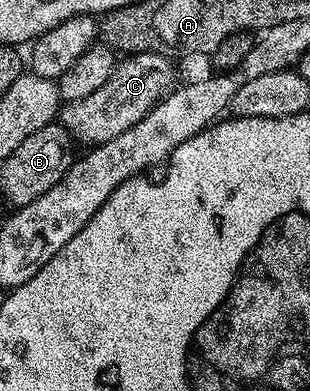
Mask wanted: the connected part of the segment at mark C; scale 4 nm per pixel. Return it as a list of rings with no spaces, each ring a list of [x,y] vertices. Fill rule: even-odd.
[[[131,54],[115,65],[104,88],[96,88],[92,96],[65,103],[60,110],[60,124],[70,133],[75,143],[87,142],[87,147],[100,146],[127,132],[146,114],[150,113],[169,94],[174,82],[174,65],[163,54]]]

